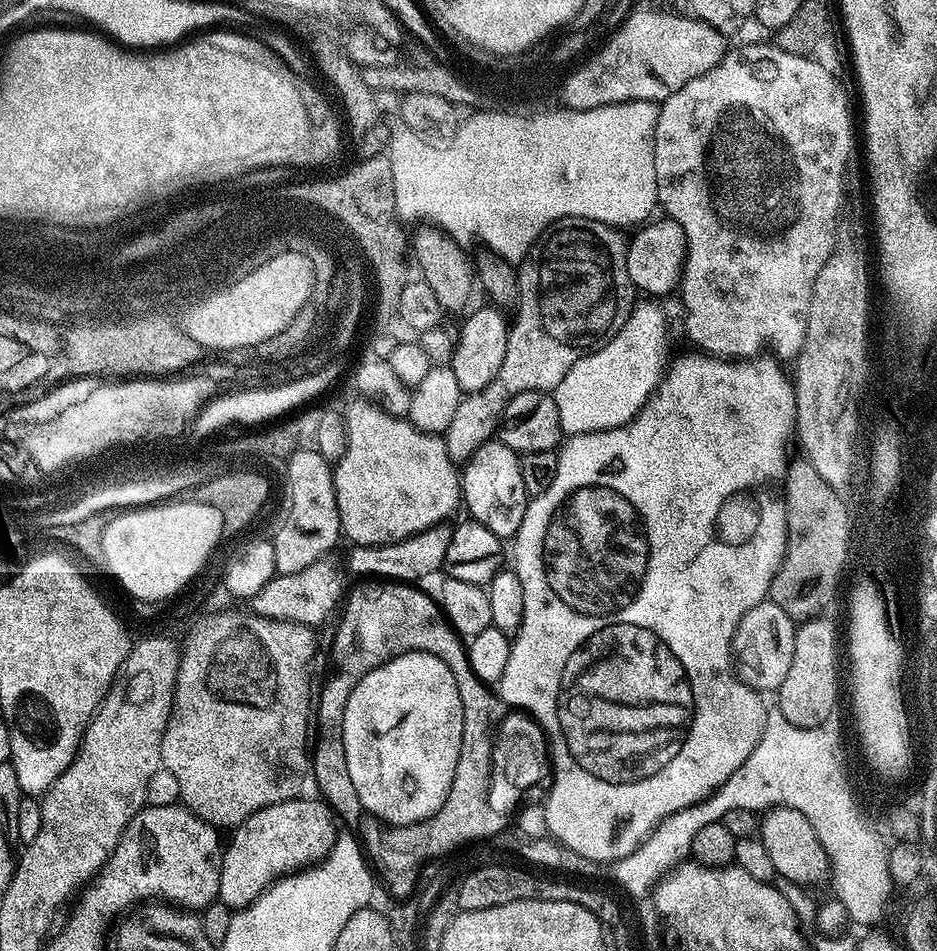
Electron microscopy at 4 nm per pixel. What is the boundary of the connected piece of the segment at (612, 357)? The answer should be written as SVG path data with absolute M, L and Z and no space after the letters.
M637 303L626 318L626 326L606 346L591 352L570 366L570 374L558 382L556 406L561 433L568 436L591 432L609 432L629 424L660 387L670 364L668 356L668 320L659 303Z

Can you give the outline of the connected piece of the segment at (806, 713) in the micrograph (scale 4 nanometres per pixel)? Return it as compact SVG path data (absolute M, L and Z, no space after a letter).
M809 618L797 627L794 658L790 662L790 671L778 689L778 711L786 718L786 722L794 722L794 726L799 728L818 728L829 723L833 719L832 711L836 708L836 628L824 619Z

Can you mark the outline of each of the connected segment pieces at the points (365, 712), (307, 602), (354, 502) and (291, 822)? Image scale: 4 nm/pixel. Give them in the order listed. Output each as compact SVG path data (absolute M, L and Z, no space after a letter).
M402 654L370 670L370 674L354 686L350 702L346 702L344 719L346 766L350 769L350 782L354 782L354 790L358 790L358 798L369 817L382 820L389 826L413 824L439 810L452 789L454 770L458 770L463 713L454 674L450 674L450 666L434 658L434 654Z
M322 559L298 574L277 574L270 582L266 582L266 586L262 586L262 590L258 590L258 594L251 596L251 611L266 620L284 620L290 624L309 626L322 623L335 608L337 611L341 607L346 592L346 584L344 588L339 570L328 563L327 559Z
M358 398L362 400L352 400L348 404L348 409L343 409L344 425L346 426L346 438L348 445L346 446L346 454L342 454L342 458L335 461L334 475L332 481L336 487L336 501L338 502L338 514L340 515L340 531L345 541L351 542L353 545L358 544L396 544L400 540L409 540L412 536L417 536L420 532L427 531L428 528L437 527L452 511L462 504L462 489L460 486L461 473L458 471L457 461L453 460L452 455L448 453L448 448L444 445L443 439L439 435L423 432L418 430L403 415L391 416L384 408L379 408L376 404L370 404L364 400L366 398Z
M319 798L304 799L266 806L250 814L229 835L229 840L227 837L220 858L219 903L233 910L247 908L281 876L303 870L328 855L338 835L334 813Z

